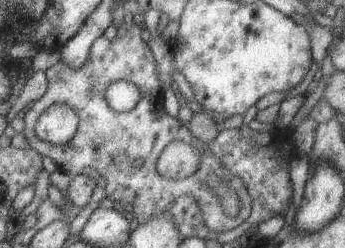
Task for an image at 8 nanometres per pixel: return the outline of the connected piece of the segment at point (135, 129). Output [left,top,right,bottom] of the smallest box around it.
[23,24,251,232]

